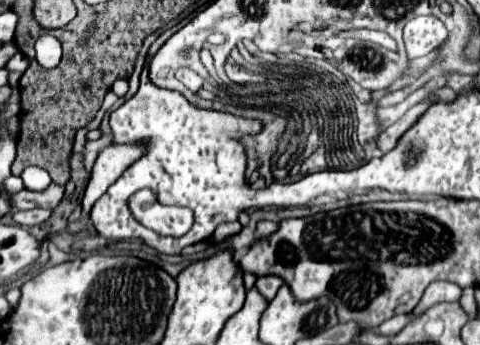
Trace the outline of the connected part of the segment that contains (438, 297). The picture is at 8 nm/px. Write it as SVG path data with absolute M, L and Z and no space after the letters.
M433 281L433 283L425 289L425 293L423 293L419 305L413 309L413 315L419 317L419 315L425 313L433 303L459 301L461 293L463 293L463 289L457 289L457 285L453 285L453 283L449 283L449 281Z

